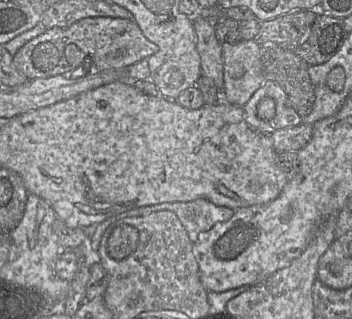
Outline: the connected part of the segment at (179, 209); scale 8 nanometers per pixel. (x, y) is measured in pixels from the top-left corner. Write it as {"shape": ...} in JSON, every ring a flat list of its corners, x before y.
{"shape":[[198,198,187,202,141,206,117,217,145,216,161,210,169,210,177,215,193,243,197,241,199,233,210,230,218,222,228,221,235,211,226,206,217,206,207,199]]}

